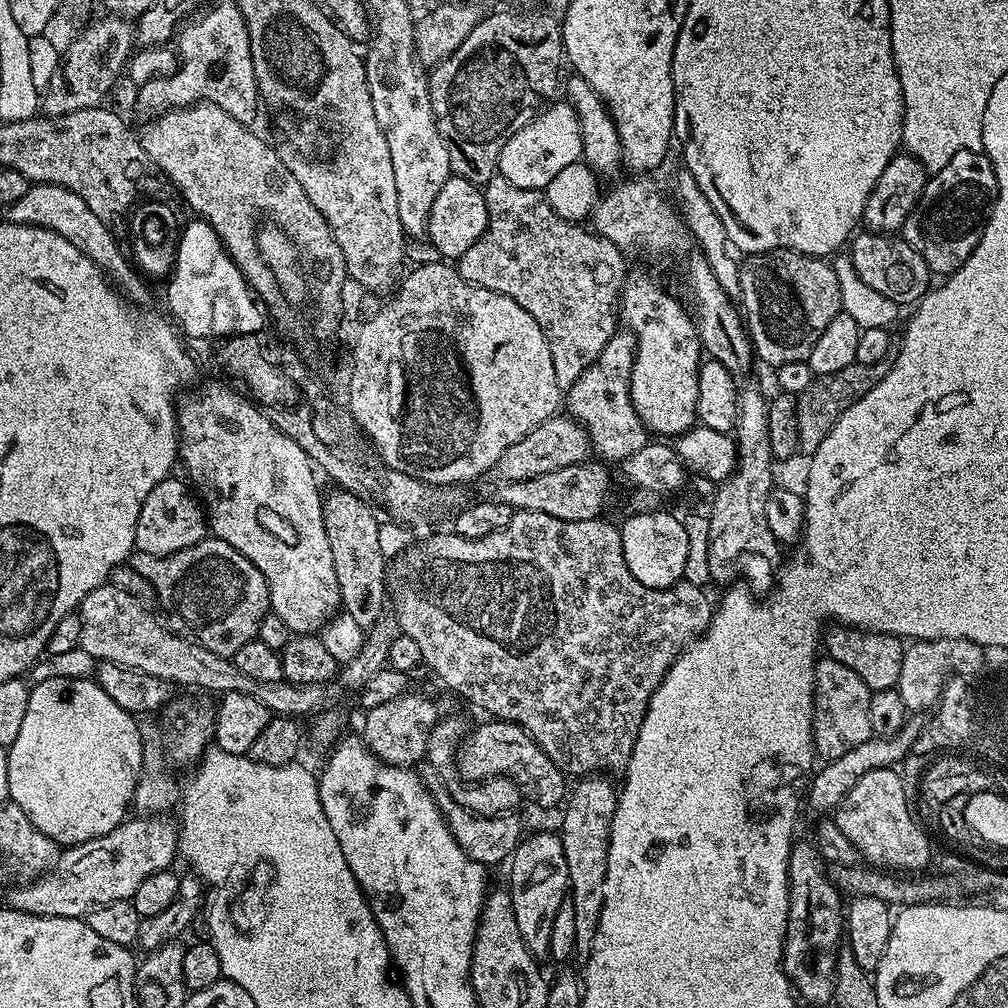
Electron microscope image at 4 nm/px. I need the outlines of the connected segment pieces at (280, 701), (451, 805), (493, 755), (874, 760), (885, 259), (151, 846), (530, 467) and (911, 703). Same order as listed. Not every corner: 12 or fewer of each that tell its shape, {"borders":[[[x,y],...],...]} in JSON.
{"borders":[[[112,582],[78,609],[80,646],[173,686],[250,694],[311,717],[322,684],[254,682],[227,656],[163,628]],[[419,765],[458,846],[479,864],[505,863],[519,815],[479,816],[454,802],[439,770]],[[509,720],[459,741],[464,782],[510,778],[525,801],[559,809],[566,773]],[[922,726],[872,737],[813,775],[806,804],[817,815],[838,808],[858,778],[899,765]],[[860,230],[851,271],[898,306],[934,280],[899,235]],[[164,814],[65,847],[7,907],[84,918],[178,860]],[[557,414],[498,458],[500,482],[583,464],[587,428]],[[962,638],[911,641],[897,684],[910,712],[928,710],[951,678],[984,667]]]}

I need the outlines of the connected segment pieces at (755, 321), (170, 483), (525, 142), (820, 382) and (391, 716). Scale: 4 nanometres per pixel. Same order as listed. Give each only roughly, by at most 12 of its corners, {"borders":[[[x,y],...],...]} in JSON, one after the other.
{"borders":[[[788,248],[743,257],[759,363],[807,360],[842,311],[842,276]],[[183,479],[142,502],[135,551],[169,556],[206,536],[206,512]],[[552,102],[502,146],[498,172],[544,190],[583,155],[578,114]],[[889,361],[816,376],[795,397],[797,449],[810,458]],[[409,690],[363,715],[362,739],[382,763],[416,766],[438,723]]]}

